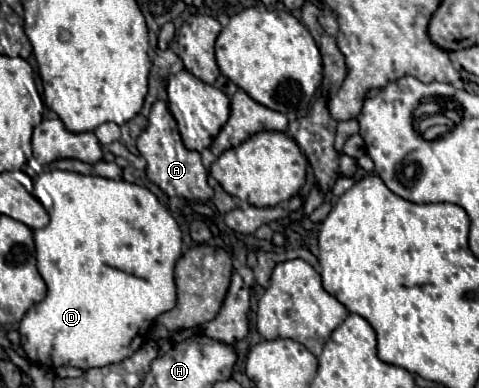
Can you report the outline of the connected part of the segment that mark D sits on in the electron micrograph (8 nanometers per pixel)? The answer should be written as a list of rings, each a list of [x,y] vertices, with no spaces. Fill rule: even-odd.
[[[45,171],[37,177],[35,181],[35,189],[33,195],[41,201],[41,205],[47,209],[51,221],[47,227],[33,231],[35,235],[35,247],[37,247],[37,269],[43,277],[43,281],[47,283],[47,297],[33,305],[27,315],[21,319],[19,323],[19,335],[21,335],[21,347],[27,355],[27,359],[35,365],[43,365],[49,369],[57,369],[61,365],[71,365],[71,367],[79,367],[79,369],[91,369],[91,367],[105,367],[111,363],[119,363],[127,357],[131,357],[141,345],[143,339],[151,327],[151,323],[165,311],[175,307],[175,283],[173,283],[173,267],[177,263],[177,259],[181,257],[181,230],[177,221],[169,215],[169,211],[157,201],[157,197],[145,189],[139,187],[135,183],[127,183],[123,179],[105,179],[105,177],[97,177],[97,175],[81,175],[81,173],[71,173],[71,171]]]

